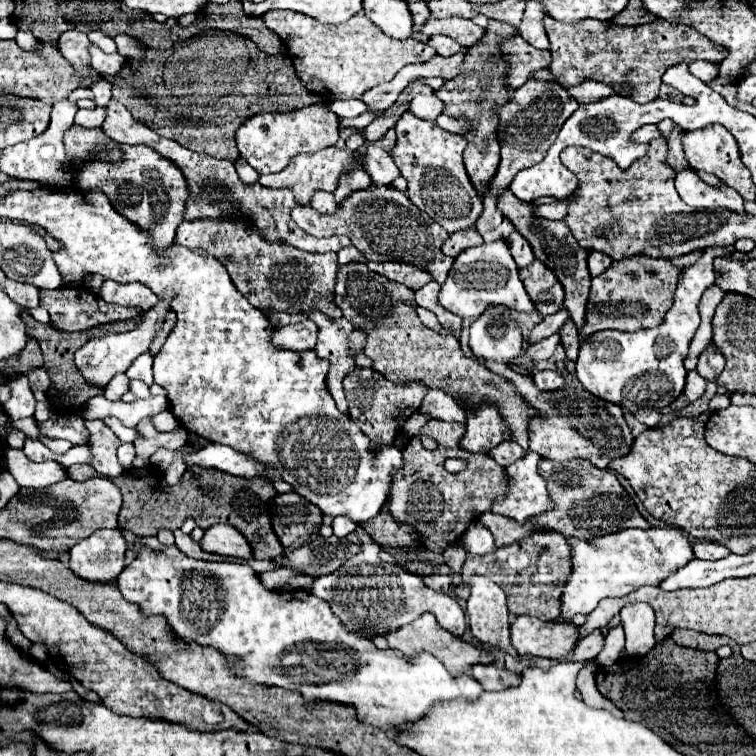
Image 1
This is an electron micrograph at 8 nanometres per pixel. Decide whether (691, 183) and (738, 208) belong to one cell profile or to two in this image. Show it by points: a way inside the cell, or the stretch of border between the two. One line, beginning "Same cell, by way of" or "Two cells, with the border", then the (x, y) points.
Same cell, by way of (698, 200), (709, 198), (718, 196)

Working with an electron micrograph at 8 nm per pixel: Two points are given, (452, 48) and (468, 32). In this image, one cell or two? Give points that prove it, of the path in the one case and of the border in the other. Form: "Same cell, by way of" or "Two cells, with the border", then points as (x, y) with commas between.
Two cells, with the border (420, 29), (420, 31), (423, 32), (423, 34), (429, 36), (449, 36), (449, 38), (455, 40), (456, 43), (459, 43), (462, 46), (462, 49)

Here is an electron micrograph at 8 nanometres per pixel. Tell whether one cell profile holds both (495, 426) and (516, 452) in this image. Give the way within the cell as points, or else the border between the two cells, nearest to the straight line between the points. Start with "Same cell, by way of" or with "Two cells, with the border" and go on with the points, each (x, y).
Two cells, with the border (490, 453), (490, 451), (493, 448), (495, 448), (495, 446), (498, 446), (499, 444), (502, 444), (506, 441), (512, 441)

